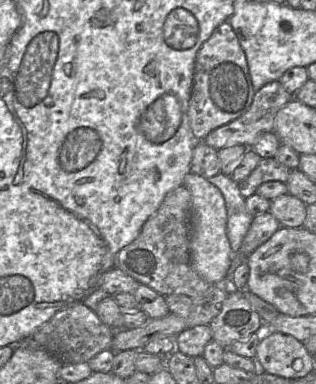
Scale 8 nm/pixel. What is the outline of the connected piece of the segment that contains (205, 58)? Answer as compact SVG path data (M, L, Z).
M224 22L202 44L196 56L189 100L189 121L195 138L203 141L211 131L242 116L252 104L254 94L244 50L232 26Z

